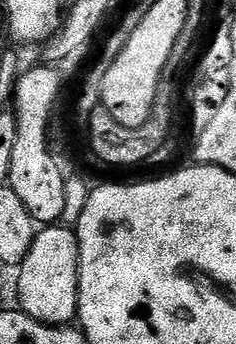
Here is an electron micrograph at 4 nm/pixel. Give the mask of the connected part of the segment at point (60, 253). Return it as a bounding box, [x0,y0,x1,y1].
[17,224,79,326]

